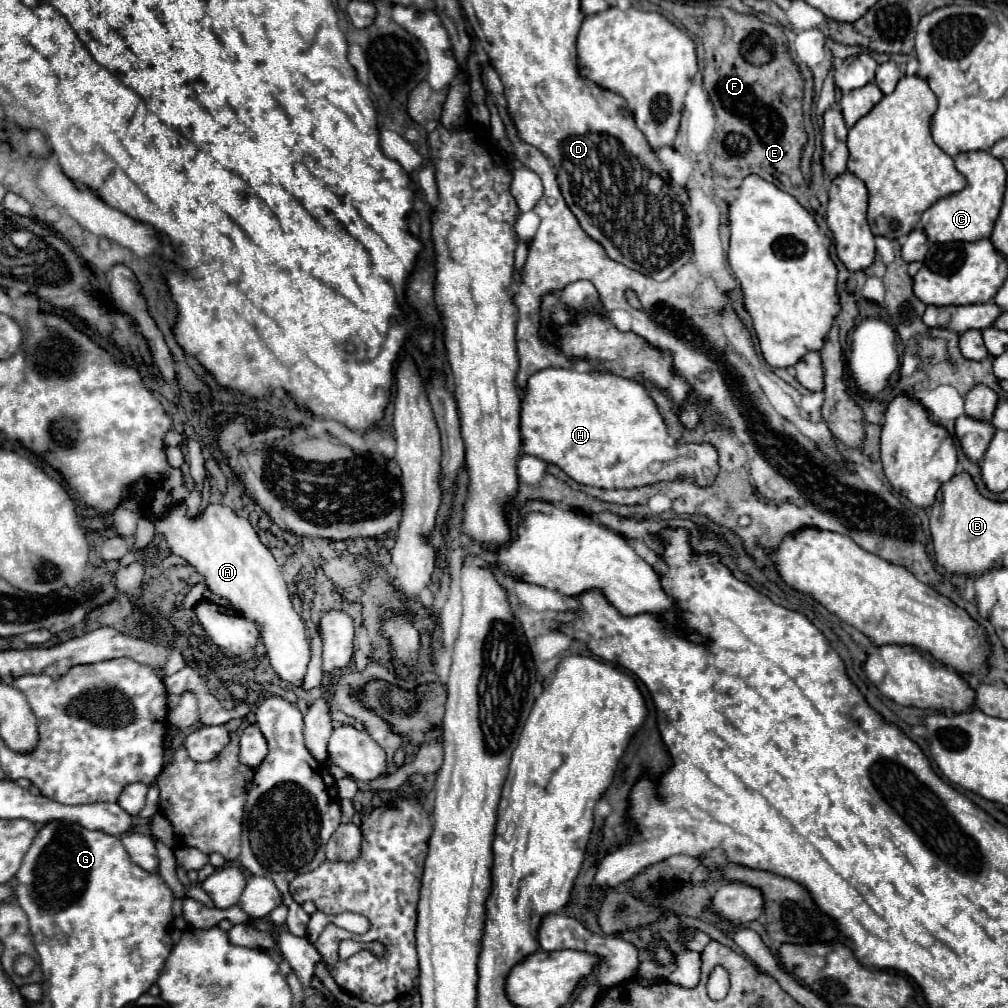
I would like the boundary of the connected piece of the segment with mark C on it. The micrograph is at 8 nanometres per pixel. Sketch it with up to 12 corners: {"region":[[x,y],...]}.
{"region":[[964,152],[966,188],[922,214],[930,242],[988,238],[1006,170],[990,152]]}

